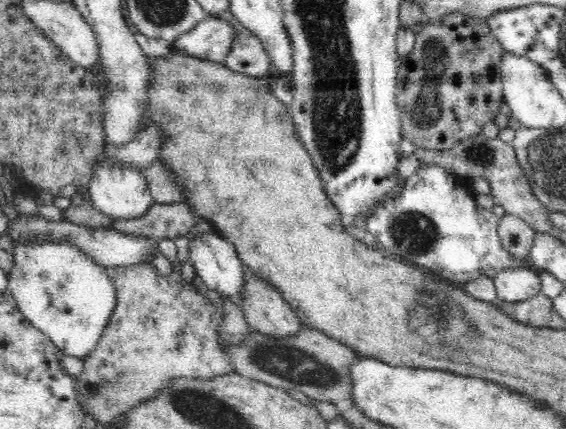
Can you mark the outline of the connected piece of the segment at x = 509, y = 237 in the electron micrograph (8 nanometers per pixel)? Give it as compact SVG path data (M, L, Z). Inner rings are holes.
M506 214L500 219L498 235L502 247L516 259L528 259L536 233L532 226L515 215Z

